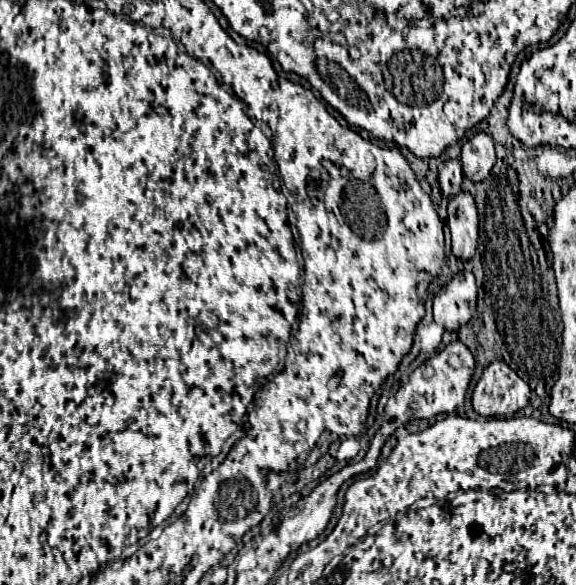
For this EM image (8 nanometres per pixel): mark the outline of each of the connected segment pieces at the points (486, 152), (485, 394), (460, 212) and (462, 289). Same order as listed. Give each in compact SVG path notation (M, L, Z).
M477 133L471 141L463 145L461 167L465 177L471 181L483 181L491 167L495 165L496 152L493 149L493 137L487 133Z
M493 361L483 371L481 379L477 381L477 385L473 389L473 409L485 417L511 417L513 413L517 413L519 409L523 409L529 403L529 397L531 397L529 385L507 363Z
M459 193L449 201L449 229L451 229L451 251L457 259L469 261L477 251L477 231L479 231L479 217L475 201L471 193Z
M471 271L457 273L433 299L435 323L449 331L459 329L475 315L477 285Z

